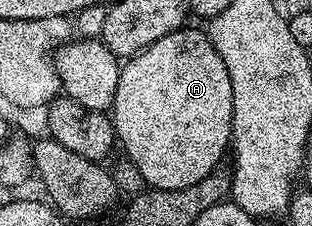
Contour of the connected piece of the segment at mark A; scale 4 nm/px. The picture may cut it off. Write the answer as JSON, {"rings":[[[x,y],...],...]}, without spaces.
{"rings":[[[190,25],[169,33],[157,41],[153,41],[153,45],[149,45],[145,50],[138,51],[136,55],[130,56],[120,66],[117,93],[115,94],[113,105],[109,109],[109,118],[115,125],[115,137],[121,151],[123,147],[122,154],[126,158],[131,159],[133,165],[141,171],[146,186],[157,191],[185,189],[185,185],[197,185],[197,181],[209,177],[209,173],[224,162],[223,154],[228,154],[231,141],[232,117],[233,85],[229,81],[229,69],[225,69],[225,61],[221,61],[221,53],[217,53],[217,49],[213,49],[211,38],[207,36],[206,30],[199,29],[199,31],[194,31]]]}

